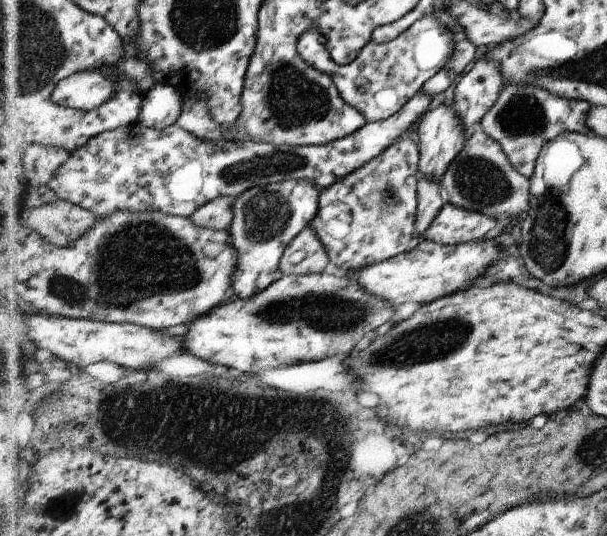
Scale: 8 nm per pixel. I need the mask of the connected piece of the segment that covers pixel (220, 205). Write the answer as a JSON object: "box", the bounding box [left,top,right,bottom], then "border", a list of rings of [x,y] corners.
{"box":[192,197,236,231],"border":[[[219,197],[205,207],[201,207],[192,219],[200,227],[218,231],[229,229],[234,221],[236,200],[235,197]]]}

